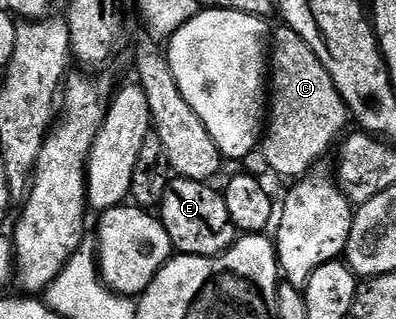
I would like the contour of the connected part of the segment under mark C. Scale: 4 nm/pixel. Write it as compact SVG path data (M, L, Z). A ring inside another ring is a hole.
M279 25L276 31L274 28L269 39L269 114L266 116L265 130L261 136L264 161L279 175L306 176L316 166L314 163L331 146L336 146L337 140L348 130L347 123L349 124L347 107L343 104L343 98L333 77L329 77L317 53L309 49L307 42L293 28L286 25Z

